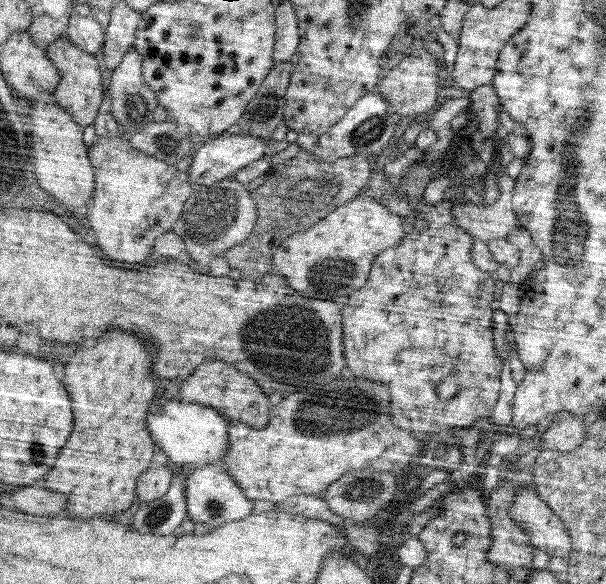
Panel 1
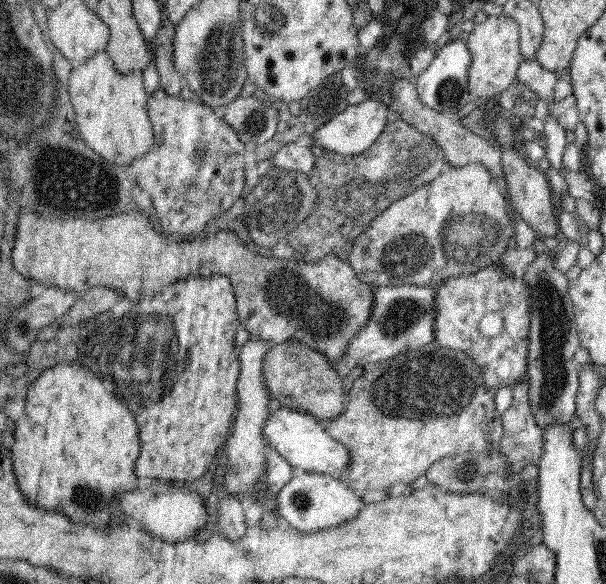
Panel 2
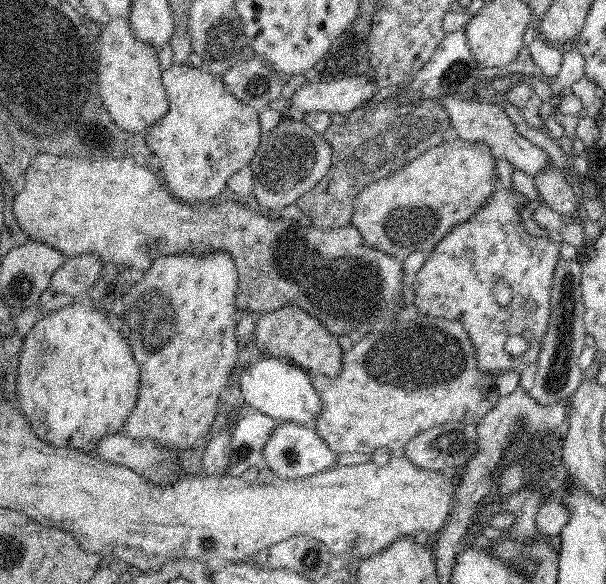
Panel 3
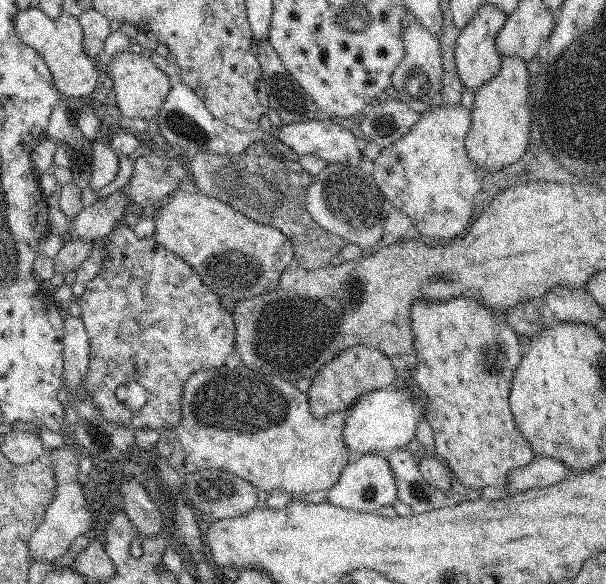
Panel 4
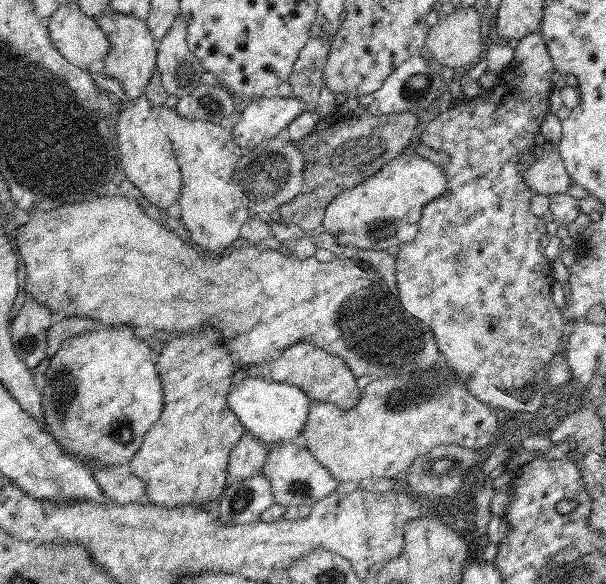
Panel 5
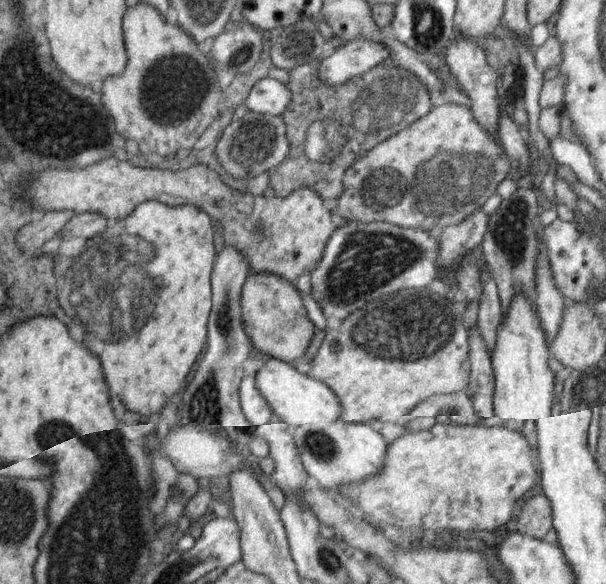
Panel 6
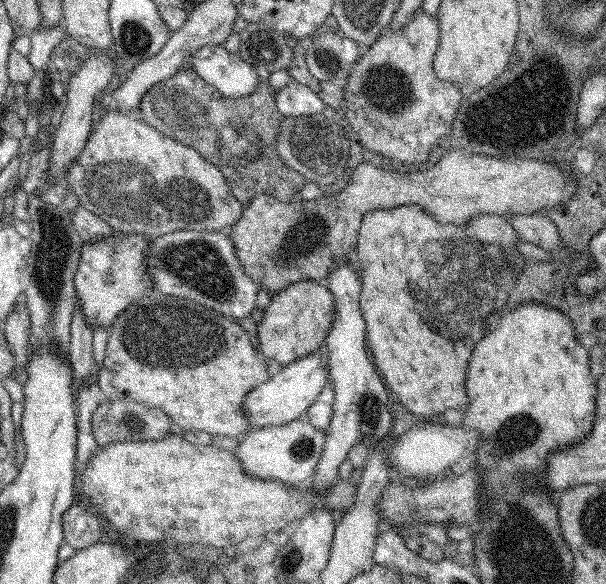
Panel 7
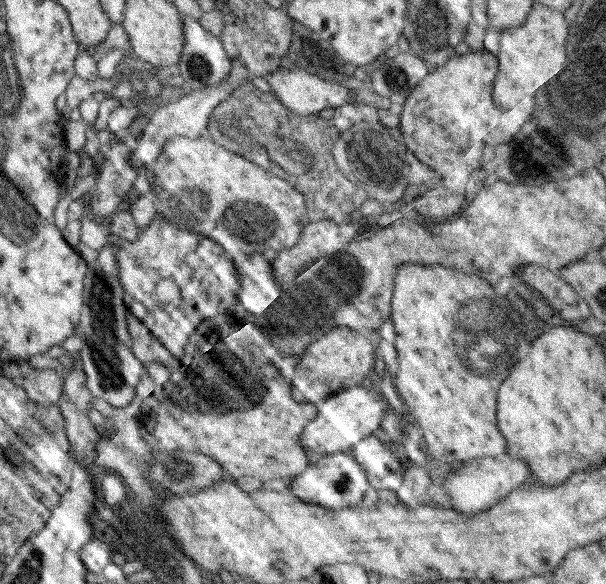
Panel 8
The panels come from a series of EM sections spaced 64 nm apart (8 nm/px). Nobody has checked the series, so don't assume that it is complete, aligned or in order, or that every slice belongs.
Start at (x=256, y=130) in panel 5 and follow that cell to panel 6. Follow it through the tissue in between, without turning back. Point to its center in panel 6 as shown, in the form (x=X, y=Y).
(x=354, y=58)

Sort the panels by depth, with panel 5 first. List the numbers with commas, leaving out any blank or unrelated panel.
5, 1, 4, 3, 8, 2, 7, 6

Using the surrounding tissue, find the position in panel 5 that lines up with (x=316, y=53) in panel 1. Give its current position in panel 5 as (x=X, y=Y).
(x=362, y=9)

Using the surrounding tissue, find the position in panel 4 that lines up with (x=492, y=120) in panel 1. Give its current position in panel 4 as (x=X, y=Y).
(x=63, y=130)

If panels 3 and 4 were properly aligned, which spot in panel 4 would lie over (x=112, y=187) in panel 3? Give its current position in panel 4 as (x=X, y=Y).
(x=528, y=217)

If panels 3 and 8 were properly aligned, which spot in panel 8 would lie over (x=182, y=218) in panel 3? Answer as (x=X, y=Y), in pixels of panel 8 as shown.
(x=449, y=239)

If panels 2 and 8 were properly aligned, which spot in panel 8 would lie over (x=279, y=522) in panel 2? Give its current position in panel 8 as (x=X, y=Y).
(x=362, y=506)

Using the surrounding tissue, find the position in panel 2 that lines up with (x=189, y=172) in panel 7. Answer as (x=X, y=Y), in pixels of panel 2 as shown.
(x=402, y=224)

